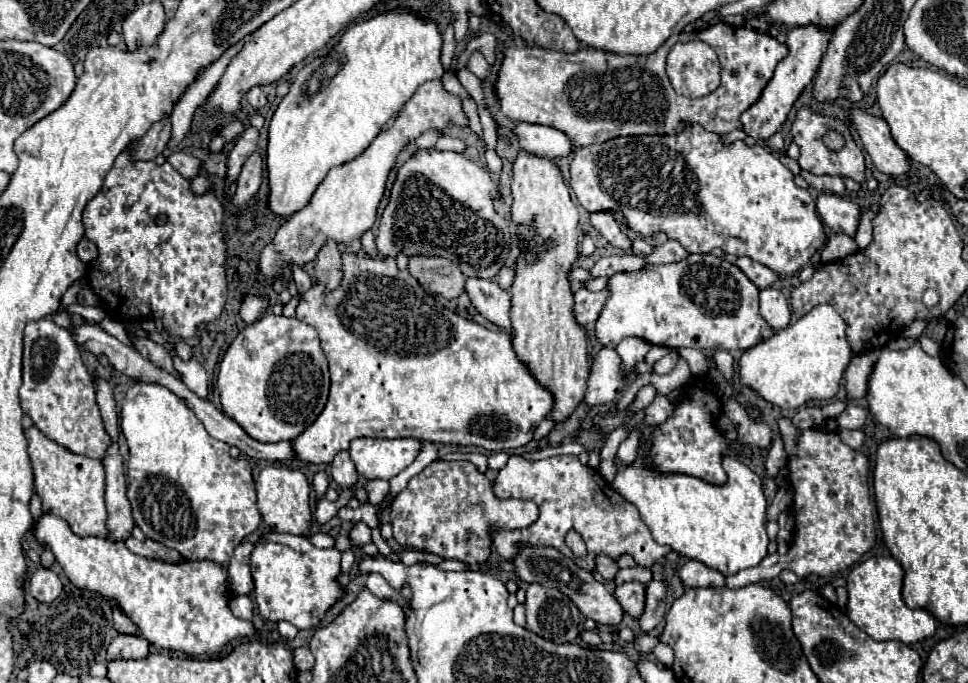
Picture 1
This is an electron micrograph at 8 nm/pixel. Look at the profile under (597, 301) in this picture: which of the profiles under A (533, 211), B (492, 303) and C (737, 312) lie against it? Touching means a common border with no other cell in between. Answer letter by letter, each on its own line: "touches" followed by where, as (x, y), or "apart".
A: touches (573, 311)
B: apart
C: touches (604, 304)

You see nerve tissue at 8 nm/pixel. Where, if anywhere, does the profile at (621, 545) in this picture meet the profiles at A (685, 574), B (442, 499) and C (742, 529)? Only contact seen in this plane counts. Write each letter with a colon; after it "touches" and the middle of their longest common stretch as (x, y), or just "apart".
A: apart
B: touches (515, 498)
C: touches (640, 517)

